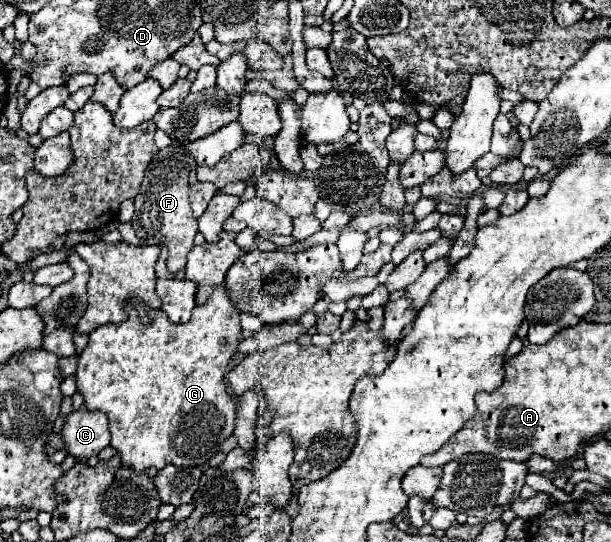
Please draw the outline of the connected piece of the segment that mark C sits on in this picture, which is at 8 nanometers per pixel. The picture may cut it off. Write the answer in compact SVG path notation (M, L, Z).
M85 406L71 412L63 428L63 440L65 450L77 460L97 456L111 442L107 416L103 412L91 412Z

